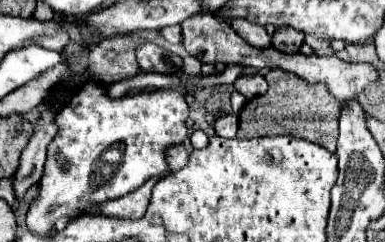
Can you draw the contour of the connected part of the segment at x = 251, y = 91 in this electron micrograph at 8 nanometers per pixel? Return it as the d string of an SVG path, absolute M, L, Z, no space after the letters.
M247 73L247 75L239 77L239 81L235 81L233 87L246 98L253 98L263 95L267 91L267 81L259 73Z

